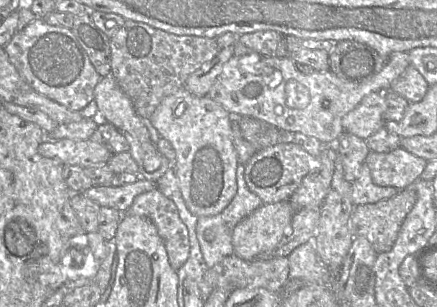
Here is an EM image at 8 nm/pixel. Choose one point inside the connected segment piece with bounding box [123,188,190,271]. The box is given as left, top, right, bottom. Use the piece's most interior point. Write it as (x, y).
(154, 205)

